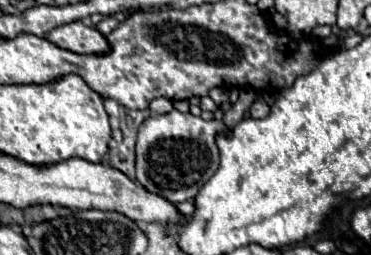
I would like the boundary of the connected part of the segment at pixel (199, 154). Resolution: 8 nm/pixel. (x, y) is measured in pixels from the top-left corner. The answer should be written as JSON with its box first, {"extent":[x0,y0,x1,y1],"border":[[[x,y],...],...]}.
{"extent":[137,110,223,204],"border":[[[171,110],[169,114],[159,114],[147,118],[139,126],[137,136],[137,180],[139,184],[169,200],[171,204],[179,204],[185,200],[193,200],[195,194],[203,188],[203,184],[215,174],[219,168],[219,150],[215,144],[215,134],[223,128],[223,124],[213,122],[213,160],[211,146],[205,136],[205,120],[193,116],[191,112],[183,114],[179,110]]]}

